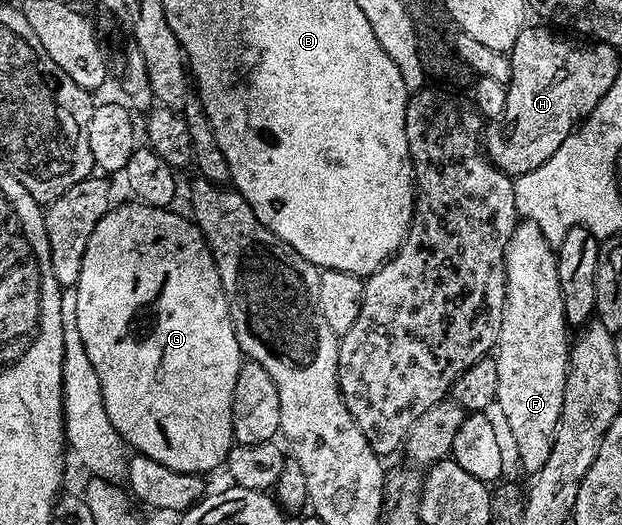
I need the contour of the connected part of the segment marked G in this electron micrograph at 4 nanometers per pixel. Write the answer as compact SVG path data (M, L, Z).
M131 206L120 207L117 211L116 208L108 210L102 217L102 221L98 221L94 233L90 233L86 253L82 257L82 273L75 285L78 293L76 310L78 337L82 337L82 345L86 349L86 357L90 357L90 365L94 365L94 373L98 373L98 385L102 387L106 417L110 417L110 425L114 425L116 432L124 438L125 444L133 452L158 461L158 465L166 465L166 469L174 469L178 473L204 475L214 470L219 463L221 466L228 458L228 451L234 446L232 398L234 381L238 377L238 369L242 362L238 337L230 321L230 309L226 301L226 293L222 289L222 281L218 277L216 262L208 251L208 242L200 232L200 228L191 218L183 219L182 216L175 215L175 210L172 209Z

